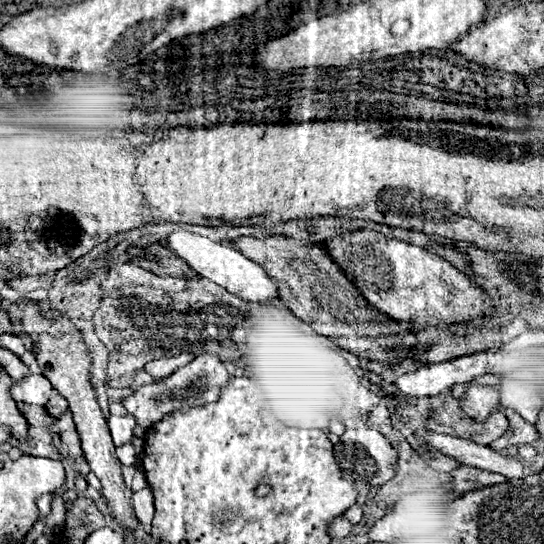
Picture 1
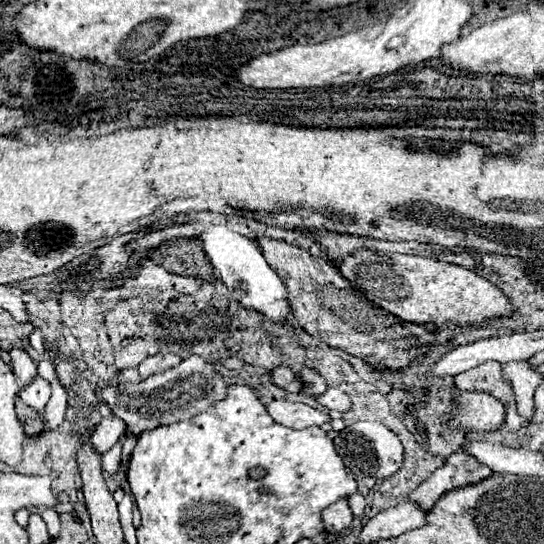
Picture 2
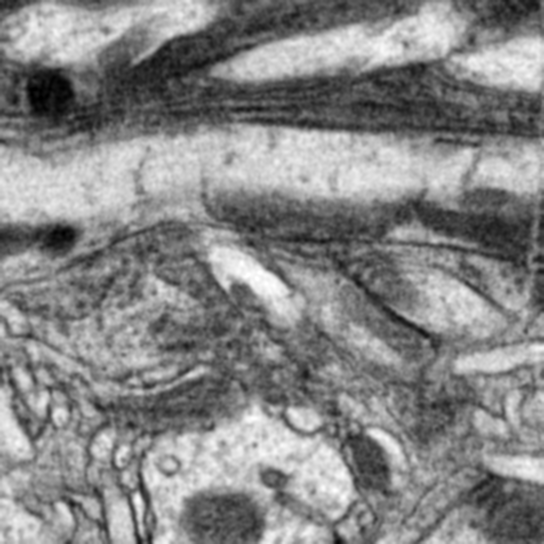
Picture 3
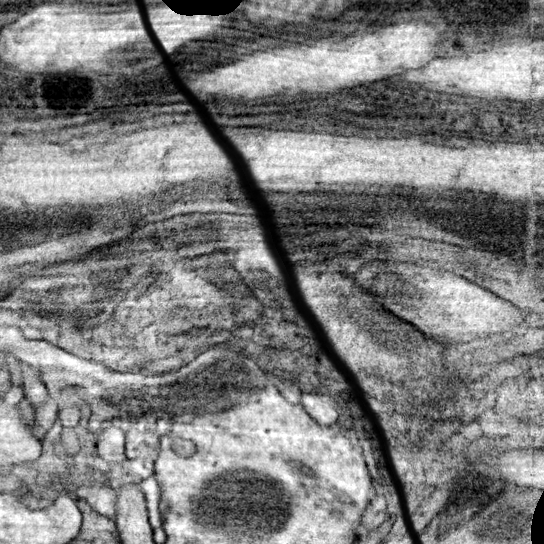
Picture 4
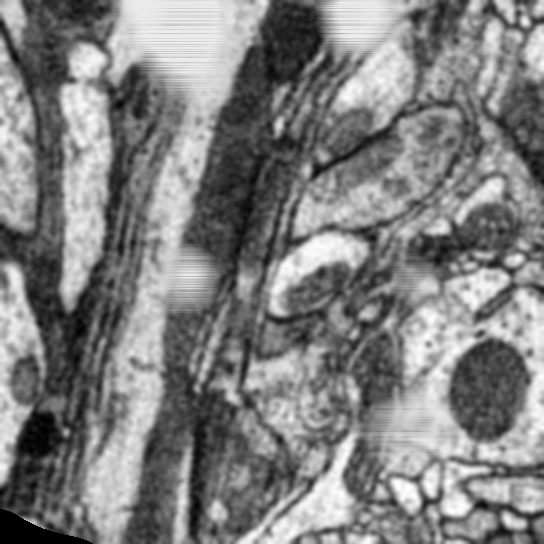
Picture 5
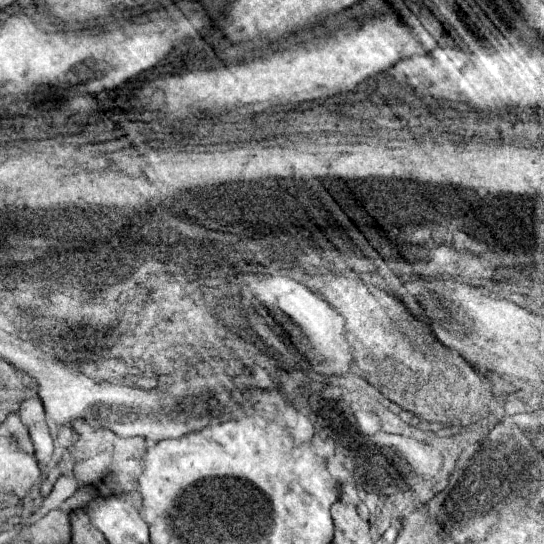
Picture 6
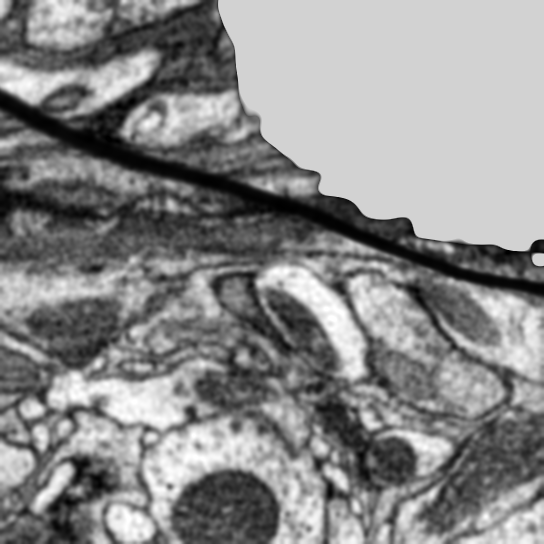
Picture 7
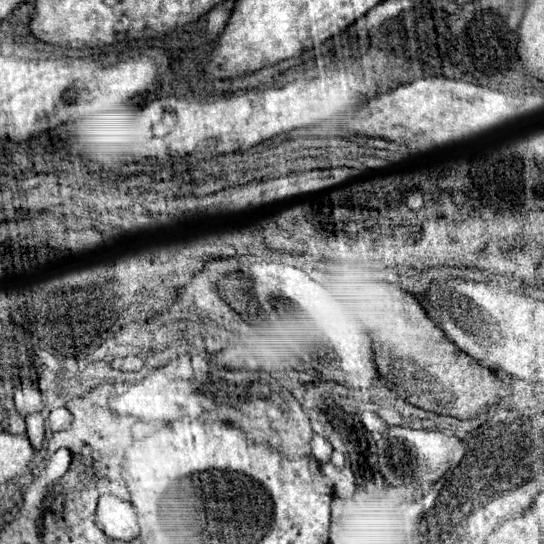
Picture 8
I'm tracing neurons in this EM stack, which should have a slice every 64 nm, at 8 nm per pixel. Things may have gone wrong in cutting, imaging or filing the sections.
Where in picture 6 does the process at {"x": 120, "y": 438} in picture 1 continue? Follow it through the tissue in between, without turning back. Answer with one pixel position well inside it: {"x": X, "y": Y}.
{"x": 86, "y": 472}

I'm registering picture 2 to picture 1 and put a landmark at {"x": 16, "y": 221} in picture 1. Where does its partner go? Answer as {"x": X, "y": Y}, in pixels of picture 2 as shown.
{"x": 6, "y": 229}

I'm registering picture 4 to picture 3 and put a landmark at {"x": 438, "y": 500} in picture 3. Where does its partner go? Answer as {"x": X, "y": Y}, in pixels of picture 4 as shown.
{"x": 426, "y": 505}

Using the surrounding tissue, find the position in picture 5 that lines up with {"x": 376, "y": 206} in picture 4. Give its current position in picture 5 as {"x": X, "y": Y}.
{"x": 242, "y": 142}

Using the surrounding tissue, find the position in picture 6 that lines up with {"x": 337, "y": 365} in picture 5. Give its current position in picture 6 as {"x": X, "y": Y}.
{"x": 202, "y": 361}

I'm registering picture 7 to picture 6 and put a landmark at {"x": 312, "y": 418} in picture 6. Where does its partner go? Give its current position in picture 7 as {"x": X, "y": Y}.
{"x": 311, "y": 411}

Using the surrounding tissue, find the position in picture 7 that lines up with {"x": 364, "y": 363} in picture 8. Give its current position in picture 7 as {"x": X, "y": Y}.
{"x": 371, "y": 370}

